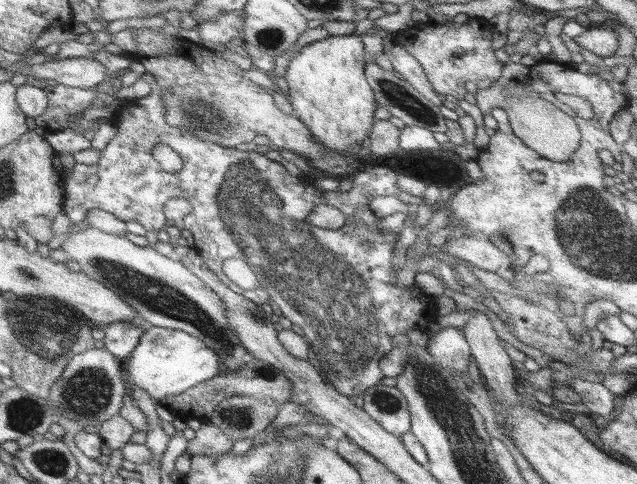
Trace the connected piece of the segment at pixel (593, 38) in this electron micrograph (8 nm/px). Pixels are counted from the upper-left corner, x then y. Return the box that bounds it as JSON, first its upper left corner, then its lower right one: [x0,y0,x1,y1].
[572,25,618,59]

